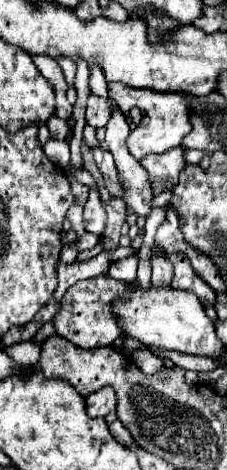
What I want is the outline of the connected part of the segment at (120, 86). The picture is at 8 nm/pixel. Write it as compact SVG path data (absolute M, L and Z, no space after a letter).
M108 83L108 95L114 99L122 109L130 107L140 107L144 111L144 117L137 128L128 135L128 151L140 161L148 153L164 153L170 151L172 147L178 147L180 141L190 133L190 121L188 121L188 105L186 99L188 95L182 93L158 93L158 91L146 91L146 89L136 89L128 87L124 83Z

